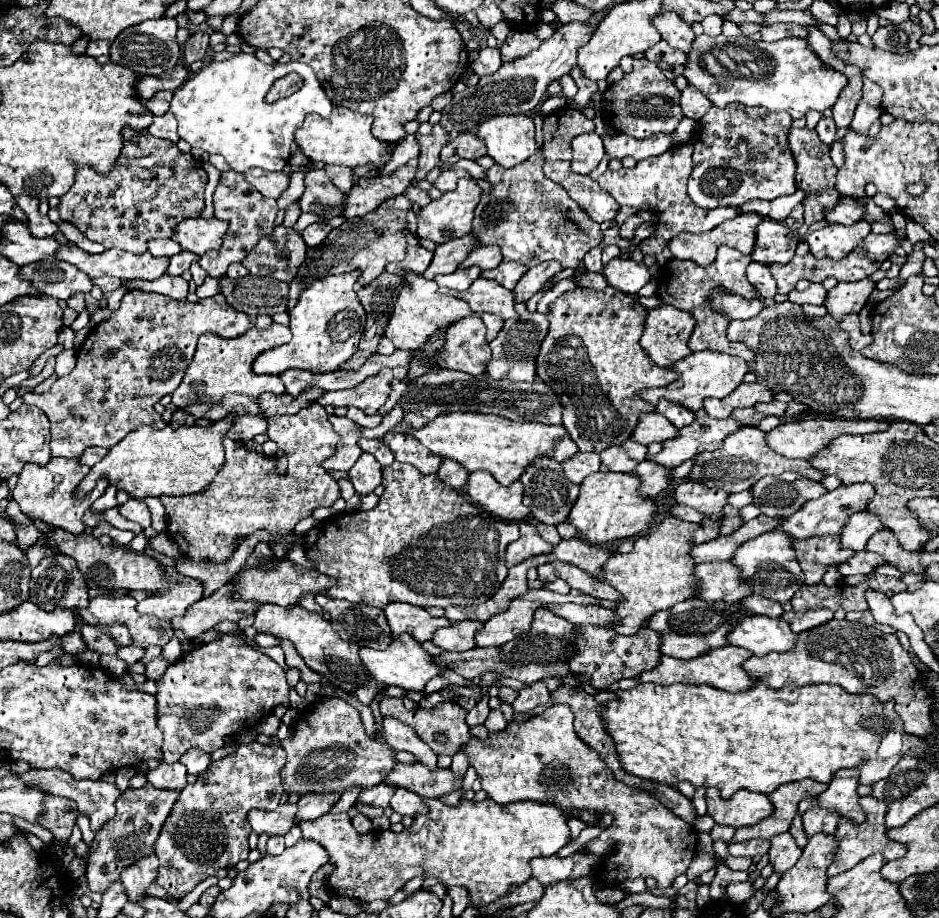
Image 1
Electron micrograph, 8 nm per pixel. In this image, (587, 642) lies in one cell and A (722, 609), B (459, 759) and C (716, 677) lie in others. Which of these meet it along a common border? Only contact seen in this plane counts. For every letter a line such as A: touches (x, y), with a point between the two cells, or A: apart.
A: touches (658, 635)
B: apart
C: touches (653, 667)

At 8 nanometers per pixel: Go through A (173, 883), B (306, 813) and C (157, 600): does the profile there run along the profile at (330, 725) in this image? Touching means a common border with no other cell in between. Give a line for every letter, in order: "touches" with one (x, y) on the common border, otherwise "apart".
A: touches (282, 767)
B: touches (320, 793)
C: apart

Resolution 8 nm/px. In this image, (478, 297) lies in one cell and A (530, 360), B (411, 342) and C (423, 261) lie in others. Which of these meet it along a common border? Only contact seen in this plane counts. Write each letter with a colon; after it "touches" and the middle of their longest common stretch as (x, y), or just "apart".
A: touches (516, 311)
B: touches (457, 296)
C: apart

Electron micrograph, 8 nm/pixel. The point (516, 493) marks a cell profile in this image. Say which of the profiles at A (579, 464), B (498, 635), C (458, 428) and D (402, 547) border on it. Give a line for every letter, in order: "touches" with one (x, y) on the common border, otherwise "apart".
A: apart
B: apart
C: touches (494, 477)
D: touches (486, 510)

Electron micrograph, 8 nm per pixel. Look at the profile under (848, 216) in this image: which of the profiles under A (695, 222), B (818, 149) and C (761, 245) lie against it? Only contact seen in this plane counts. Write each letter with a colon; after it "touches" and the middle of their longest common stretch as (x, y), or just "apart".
A: apart
B: touches (830, 208)
C: apart

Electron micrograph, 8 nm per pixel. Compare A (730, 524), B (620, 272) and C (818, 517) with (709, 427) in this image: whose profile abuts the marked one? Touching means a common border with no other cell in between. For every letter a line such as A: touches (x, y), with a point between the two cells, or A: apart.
A: apart
B: apart
C: apart

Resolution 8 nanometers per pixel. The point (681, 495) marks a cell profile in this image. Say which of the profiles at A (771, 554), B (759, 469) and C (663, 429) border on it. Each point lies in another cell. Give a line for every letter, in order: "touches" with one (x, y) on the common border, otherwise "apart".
A: apart
B: touches (706, 486)
C: apart

